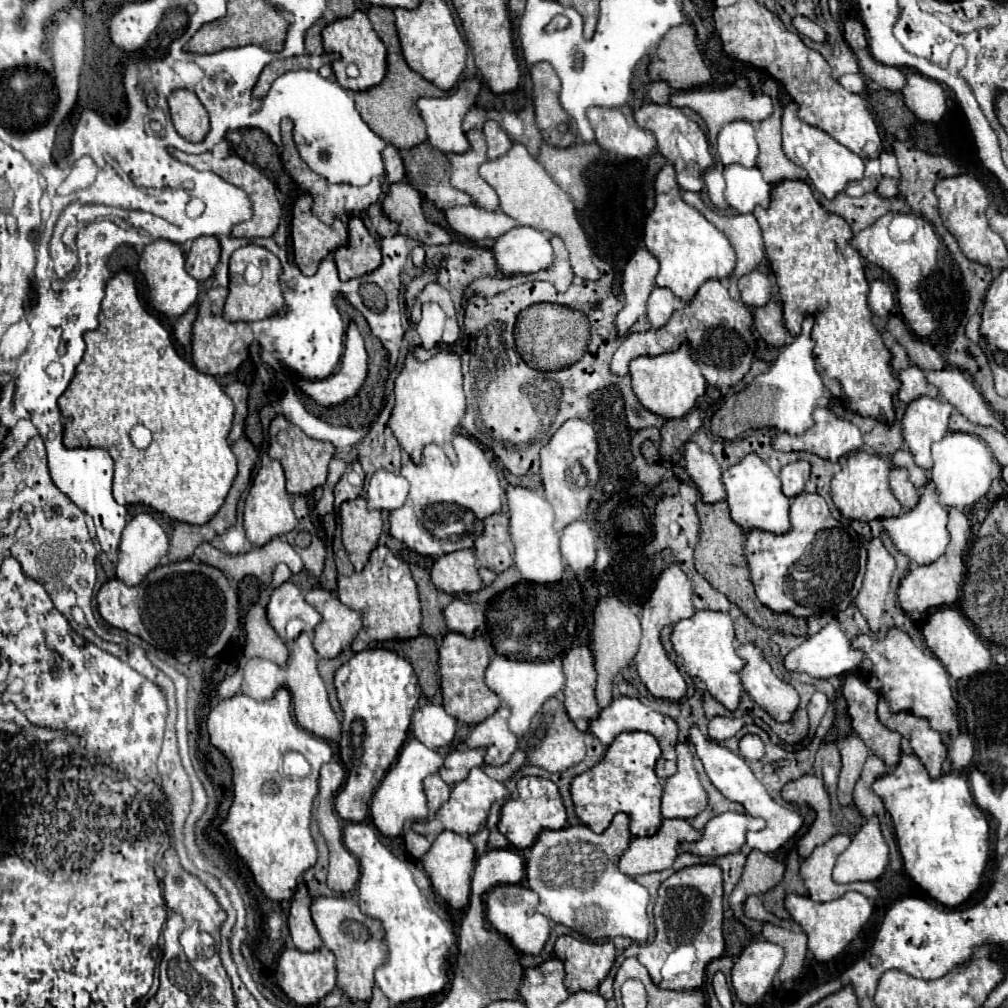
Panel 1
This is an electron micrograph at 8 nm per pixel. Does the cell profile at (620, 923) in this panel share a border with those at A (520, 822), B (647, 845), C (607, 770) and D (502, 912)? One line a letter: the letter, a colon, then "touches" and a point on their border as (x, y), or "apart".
A: touches (541, 830)
B: touches (619, 859)
C: touches (610, 822)
D: touches (538, 902)

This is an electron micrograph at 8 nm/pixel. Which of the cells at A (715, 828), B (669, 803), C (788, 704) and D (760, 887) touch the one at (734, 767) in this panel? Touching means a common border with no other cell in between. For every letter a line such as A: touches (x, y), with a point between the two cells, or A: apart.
A: touches (754, 831)
B: touches (691, 746)
C: apart
D: touches (759, 850)

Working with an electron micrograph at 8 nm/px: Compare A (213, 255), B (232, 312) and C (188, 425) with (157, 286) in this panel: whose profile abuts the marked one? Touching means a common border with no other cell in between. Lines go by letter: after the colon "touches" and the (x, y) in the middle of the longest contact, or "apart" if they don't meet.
A: touches (189, 273)
B: apart
C: touches (150, 309)

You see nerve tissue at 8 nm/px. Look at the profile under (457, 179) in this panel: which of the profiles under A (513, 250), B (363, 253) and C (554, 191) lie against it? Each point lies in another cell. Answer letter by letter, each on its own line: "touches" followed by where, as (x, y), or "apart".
A: apart
B: apart
C: touches (488, 184)

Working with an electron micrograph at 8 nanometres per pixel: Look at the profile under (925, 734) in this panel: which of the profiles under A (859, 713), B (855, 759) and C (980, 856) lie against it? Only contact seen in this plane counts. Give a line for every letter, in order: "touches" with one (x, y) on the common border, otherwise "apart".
A: touches (883, 723)
B: apart
C: touches (926, 768)

